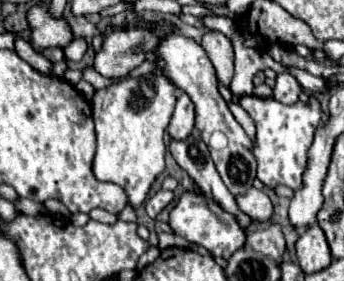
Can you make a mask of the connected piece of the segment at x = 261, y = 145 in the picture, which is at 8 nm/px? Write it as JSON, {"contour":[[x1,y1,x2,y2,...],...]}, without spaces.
{"contour":[[244,94,238,98,238,104,250,114,256,124,256,140,252,152,258,160,258,180,272,190,276,186,300,190,304,186,302,176,308,166,308,150,322,120,320,100,316,96,310,96,308,102,298,100,294,104,282,104,276,98]]}

